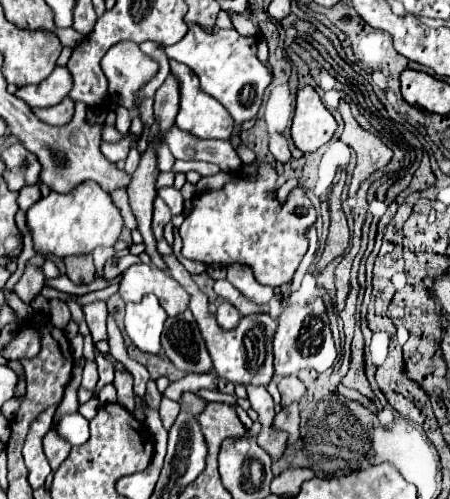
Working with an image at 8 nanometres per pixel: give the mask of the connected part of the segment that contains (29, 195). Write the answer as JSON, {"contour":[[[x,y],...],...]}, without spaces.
{"contour":[[[31,186],[31,188],[23,188],[19,192],[19,198],[17,198],[17,204],[19,204],[19,210],[27,210],[29,206],[33,206],[37,200],[41,198],[41,192],[39,192],[39,186]]]}

